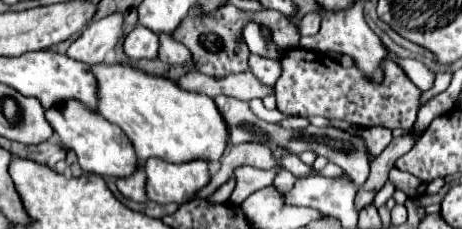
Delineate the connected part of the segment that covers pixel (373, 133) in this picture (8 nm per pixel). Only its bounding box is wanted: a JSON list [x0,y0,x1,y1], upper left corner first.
[361,127,393,156]

